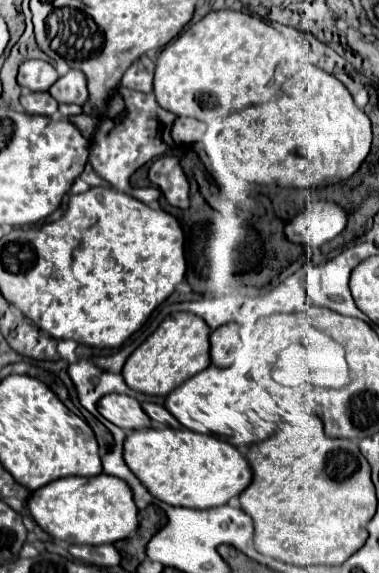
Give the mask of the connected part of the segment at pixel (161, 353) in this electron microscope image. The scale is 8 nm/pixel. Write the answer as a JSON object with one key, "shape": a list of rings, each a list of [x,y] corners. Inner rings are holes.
{"shape":[[[192,313],[168,315],[158,329],[128,357],[124,365],[124,379],[128,387],[146,393],[166,397],[170,391],[180,387],[186,379],[194,377],[210,365],[210,327]]]}

